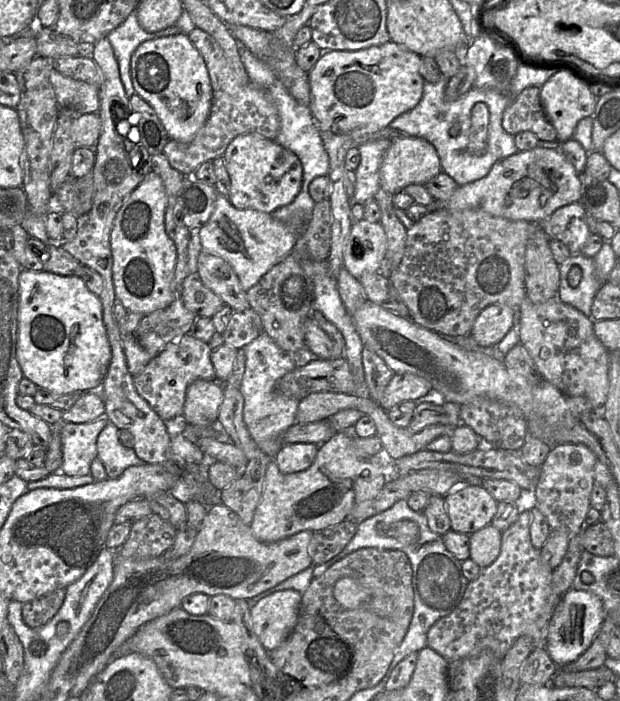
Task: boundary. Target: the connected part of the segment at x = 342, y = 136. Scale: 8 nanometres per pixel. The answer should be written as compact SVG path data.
M388 41L356 51L323 51L314 67L308 72L310 84L310 112L319 129L329 159L336 159L338 150L359 147L346 134L365 126L385 129L399 115L413 109L421 100L425 80L419 72L421 57L402 46Z

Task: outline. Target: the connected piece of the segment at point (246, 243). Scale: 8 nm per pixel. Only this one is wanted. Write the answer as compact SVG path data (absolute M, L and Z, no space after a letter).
M218 195L208 222L196 232L203 250L224 259L236 273L244 291L253 287L274 265L288 256L299 236L298 231L270 213L237 209L223 195Z

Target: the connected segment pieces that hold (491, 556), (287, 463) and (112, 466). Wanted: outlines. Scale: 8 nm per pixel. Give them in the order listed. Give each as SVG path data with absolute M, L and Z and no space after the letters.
M488 525L470 535L470 558L482 569L491 565L501 551L502 532Z
M313 443L283 444L274 459L281 473L290 474L308 469L318 452L319 445Z
M110 422L98 436L97 453L110 479L120 477L129 467L144 464L133 448L121 444L119 429Z

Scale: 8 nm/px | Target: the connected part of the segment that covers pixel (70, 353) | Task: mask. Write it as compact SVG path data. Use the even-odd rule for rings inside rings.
M21 269L19 274L19 307L18 307L18 337L16 345L16 358L25 378L28 378L38 386L55 394L99 392L107 373L112 351L107 331L103 322L102 303L100 297L91 292L84 280L76 275L62 276L48 271L31 271Z

